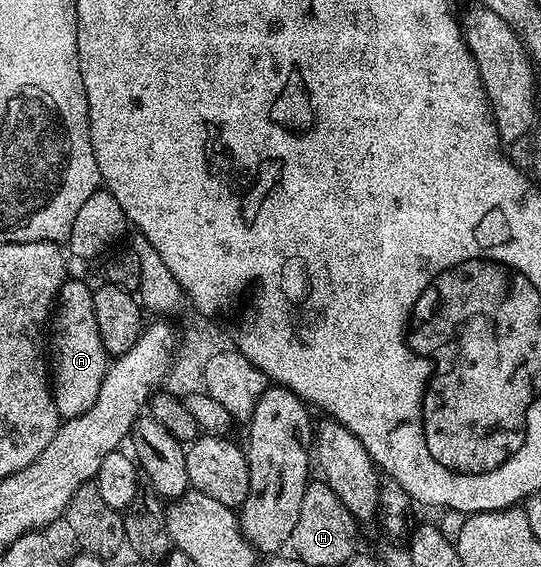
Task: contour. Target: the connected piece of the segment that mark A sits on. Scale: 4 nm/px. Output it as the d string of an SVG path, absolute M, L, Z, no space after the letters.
M67 278L58 291L56 307L52 312L52 328L54 324L54 337L48 340L48 360L52 365L52 391L56 410L62 420L71 420L84 410L92 407L96 397L100 395L100 386L104 382L104 374L108 367L108 357L104 350L104 342L100 342L100 330L96 326L96 306L94 305L94 293L91 285L86 285L82 280Z

